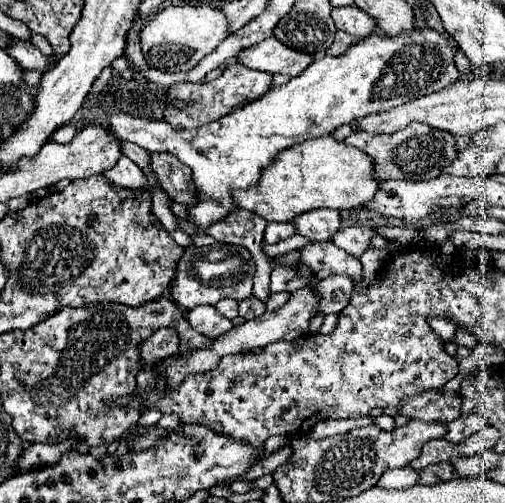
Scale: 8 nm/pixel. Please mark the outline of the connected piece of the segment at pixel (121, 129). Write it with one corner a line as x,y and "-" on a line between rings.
415,28
407,34
399,34
399,38
369,36
337,58
329,54
317,58
315,62
311,62
311,66
307,66
307,70
291,78
287,84
271,88
263,98
249,102
241,110
235,110
201,128
181,130
181,128
173,128
165,120
145,120
145,118
133,118
117,112
109,114
109,128
119,138
139,144
149,152
167,152
171,156
175,154
177,160
181,160
193,170
193,182
199,190
199,204
191,206
189,212
191,212
191,222
197,224
201,232
205,232
207,226
223,220
233,210
231,192
235,188
247,188
255,180
259,180
263,166
267,166
275,158
275,154
279,154
279,150
291,148
293,144
309,138
331,134
331,130
337,130
339,126
349,124
355,118
377,114
379,110
389,110
389,106
399,106
403,102
409,102
411,98
419,98
423,94
443,90
443,86
451,86
451,82
457,82
459,72
453,62
455,52
457,48
449,44
447,36
439,34
433,28

